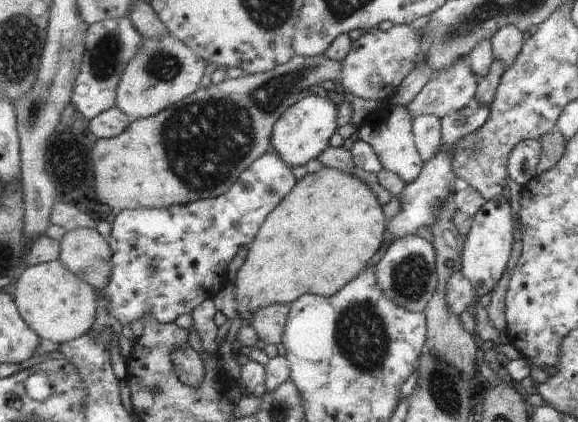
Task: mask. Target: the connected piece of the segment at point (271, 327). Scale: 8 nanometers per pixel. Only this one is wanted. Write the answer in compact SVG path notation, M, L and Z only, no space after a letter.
M276 304L260 309L251 325L258 333L259 339L266 344L274 343L280 345L287 335L287 325L291 318L291 305Z

